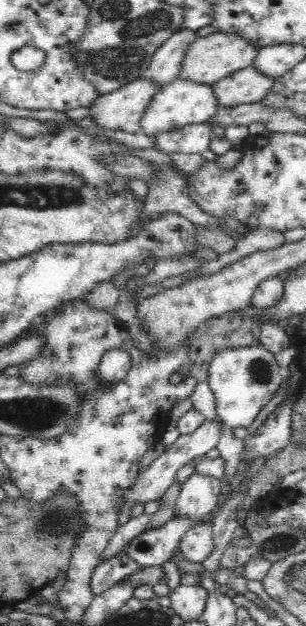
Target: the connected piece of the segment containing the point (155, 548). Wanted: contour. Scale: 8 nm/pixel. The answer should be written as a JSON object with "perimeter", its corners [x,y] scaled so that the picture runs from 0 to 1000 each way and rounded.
{"perimeter":[[[569,824],[523,842],[490,843],[422,867],[408,879],[428,893],[474,909],[552,898],[592,856],[624,845],[631,827]]]}

